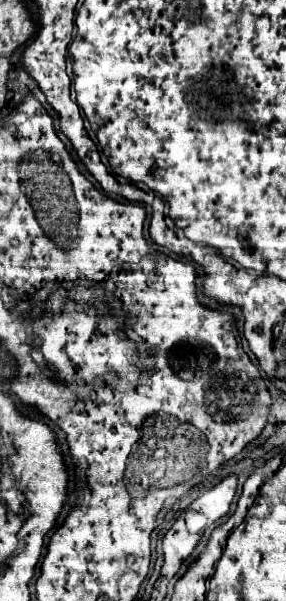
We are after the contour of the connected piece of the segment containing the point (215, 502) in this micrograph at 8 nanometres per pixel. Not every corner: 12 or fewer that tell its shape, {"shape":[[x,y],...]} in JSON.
{"shape":[[229,474],[189,508],[213,524],[229,512],[237,476]]}

